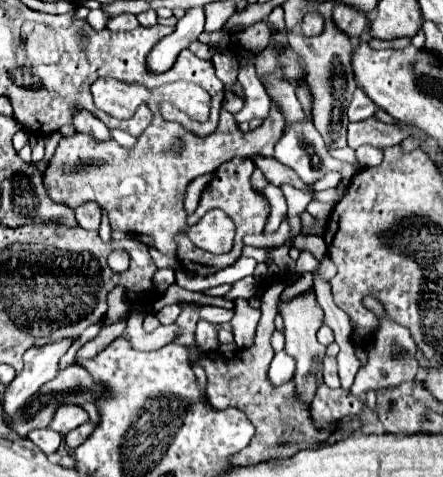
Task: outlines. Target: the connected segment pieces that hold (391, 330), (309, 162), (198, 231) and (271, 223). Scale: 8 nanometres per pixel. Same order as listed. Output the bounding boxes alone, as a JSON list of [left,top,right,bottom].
[[352,298,418,394],[274,114,354,184],[188,212,234,254],[262,184,286,232]]

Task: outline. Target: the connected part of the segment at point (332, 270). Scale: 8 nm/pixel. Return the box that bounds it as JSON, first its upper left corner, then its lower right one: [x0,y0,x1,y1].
[313,256,337,280]

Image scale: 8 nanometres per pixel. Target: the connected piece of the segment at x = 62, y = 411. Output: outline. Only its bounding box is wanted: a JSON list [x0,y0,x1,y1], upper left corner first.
[50,406,88,436]

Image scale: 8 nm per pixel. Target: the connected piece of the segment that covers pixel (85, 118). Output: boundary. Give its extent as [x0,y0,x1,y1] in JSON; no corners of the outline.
[74,110,110,140]

